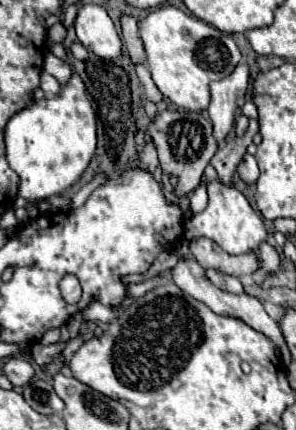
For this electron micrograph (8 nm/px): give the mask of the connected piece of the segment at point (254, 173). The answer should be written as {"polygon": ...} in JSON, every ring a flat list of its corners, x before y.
{"polygon":[[246,153,244,159,240,161,238,173,246,183,256,183,256,179,258,179,258,163,250,153]]}

